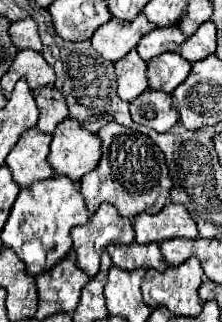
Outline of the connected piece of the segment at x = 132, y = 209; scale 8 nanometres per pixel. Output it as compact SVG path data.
M107 123L97 135L103 141L101 161L79 181L81 195L87 201L89 213L93 215L101 203L115 205L119 215L123 217L135 217L143 211L157 213L159 209L163 209L169 199L171 179L163 151L153 143L153 139L119 123Z

